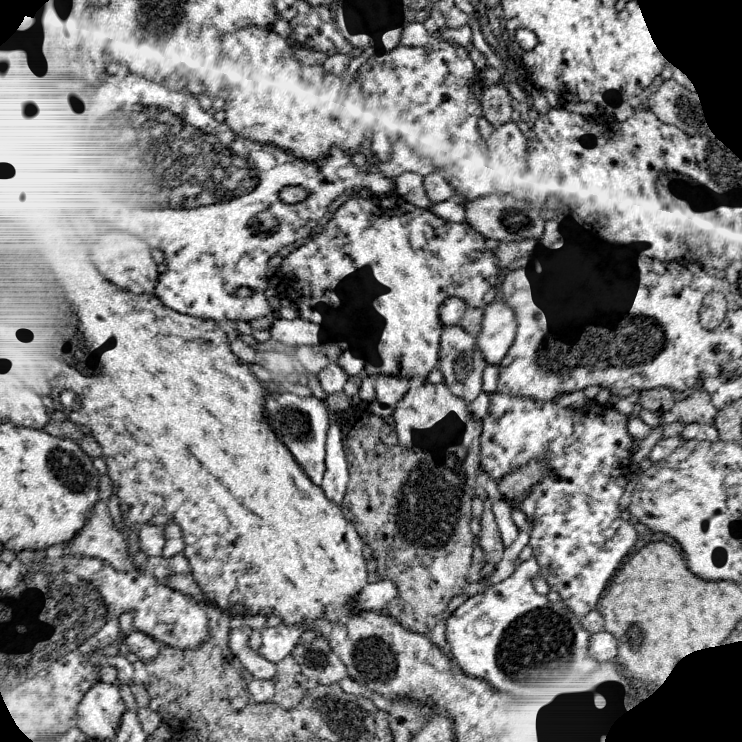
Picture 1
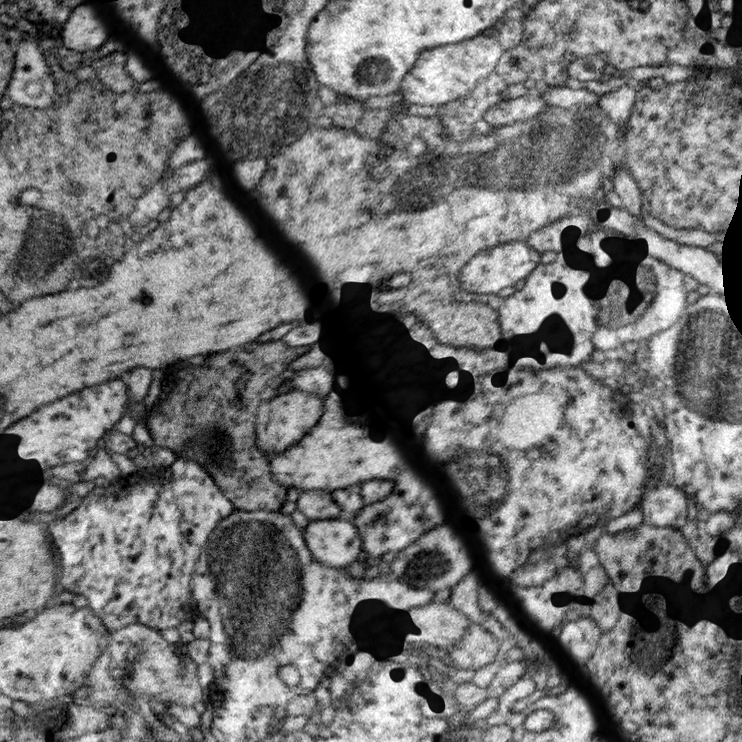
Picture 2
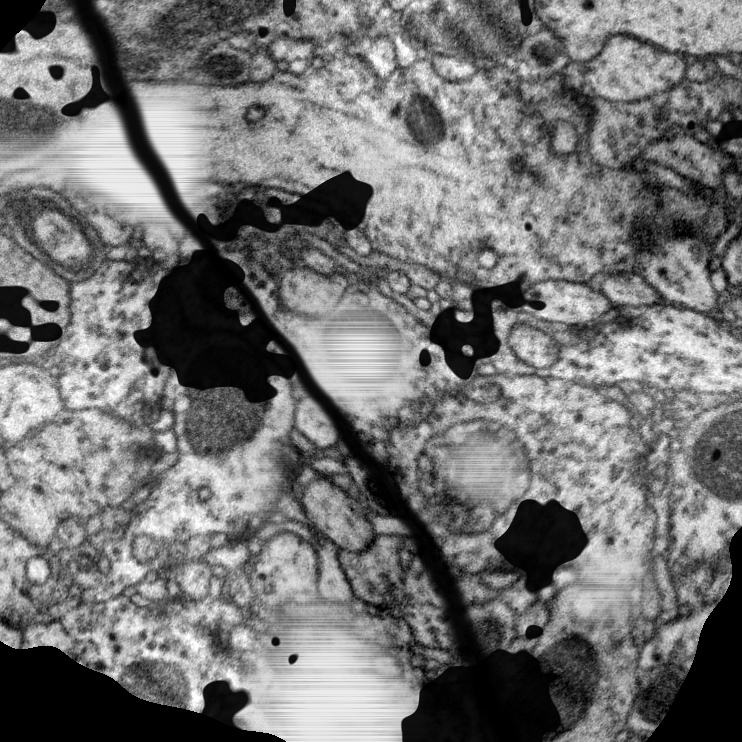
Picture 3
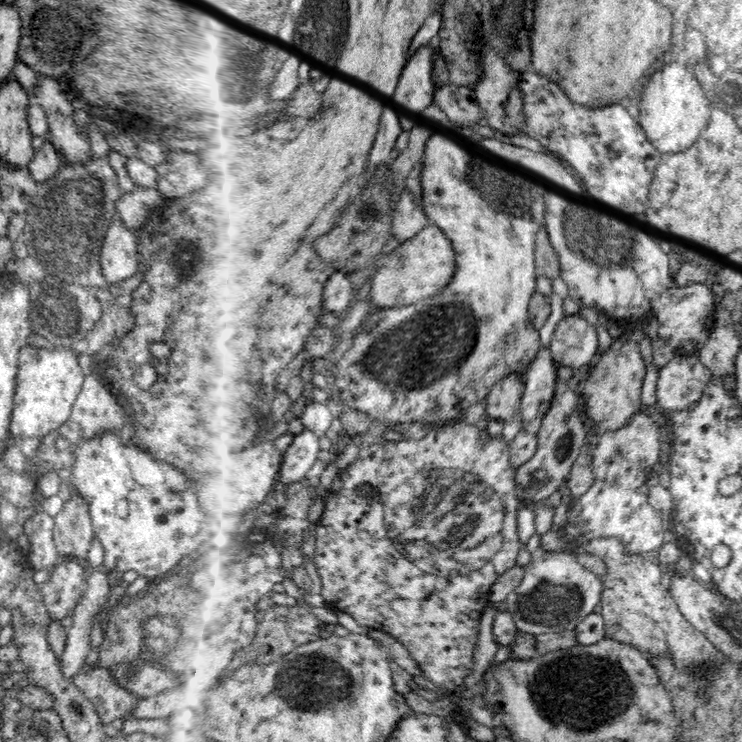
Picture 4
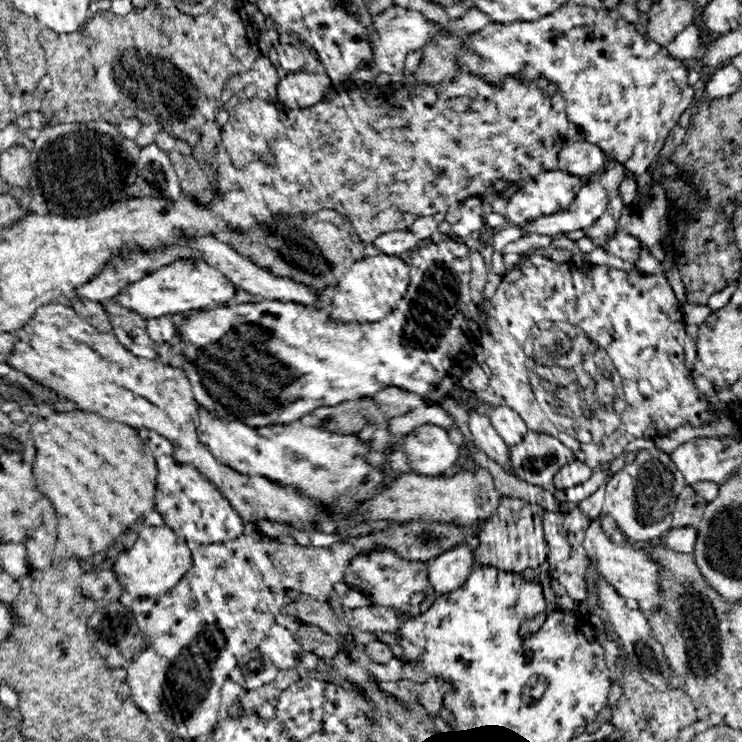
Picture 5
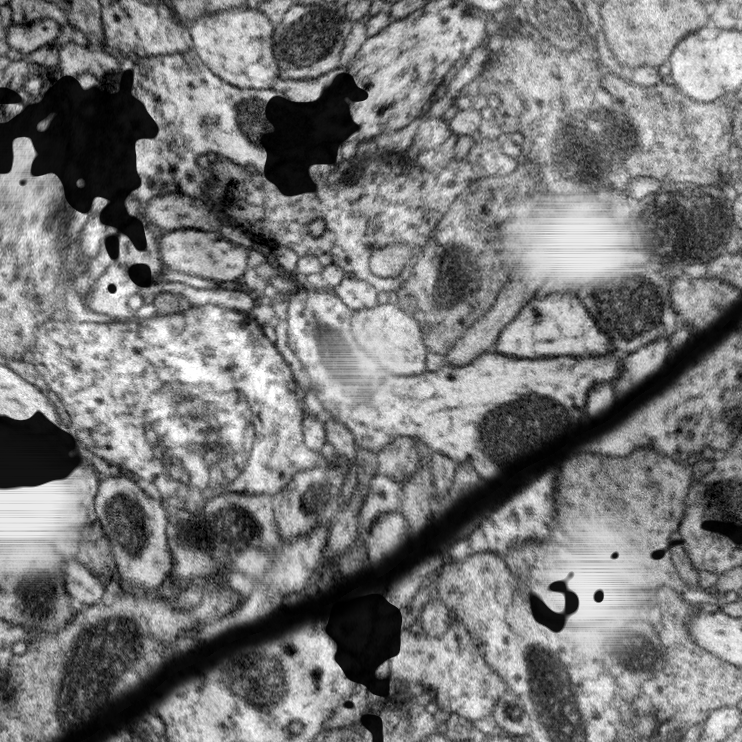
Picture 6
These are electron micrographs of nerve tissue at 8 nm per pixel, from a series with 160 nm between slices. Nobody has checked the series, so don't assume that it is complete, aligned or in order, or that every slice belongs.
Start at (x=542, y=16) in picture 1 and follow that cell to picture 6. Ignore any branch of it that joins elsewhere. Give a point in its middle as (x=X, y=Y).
(x=223, y=698)

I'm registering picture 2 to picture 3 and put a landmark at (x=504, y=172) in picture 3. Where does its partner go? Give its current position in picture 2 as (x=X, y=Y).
(x=363, y=219)

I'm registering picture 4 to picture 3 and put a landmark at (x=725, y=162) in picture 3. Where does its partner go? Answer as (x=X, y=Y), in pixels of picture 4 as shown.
(x=60, y=526)

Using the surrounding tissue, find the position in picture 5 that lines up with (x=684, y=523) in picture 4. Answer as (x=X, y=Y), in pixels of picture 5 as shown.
(x=569, y=616)

